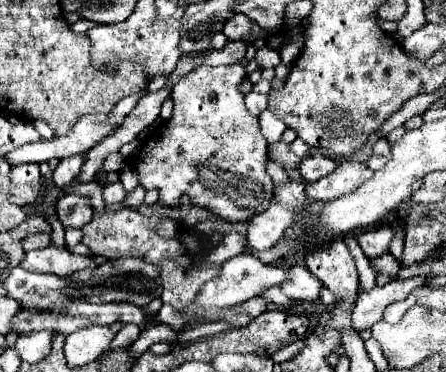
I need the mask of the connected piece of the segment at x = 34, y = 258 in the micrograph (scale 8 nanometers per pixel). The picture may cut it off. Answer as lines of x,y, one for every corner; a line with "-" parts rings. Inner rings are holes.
46,246
44,250
30,250
24,260
20,262
22,268
32,270
32,272
44,272
44,274
56,274
64,276
70,274
72,270
84,270
88,266
96,266
92,260
86,256
70,254
66,248
56,248
56,246

